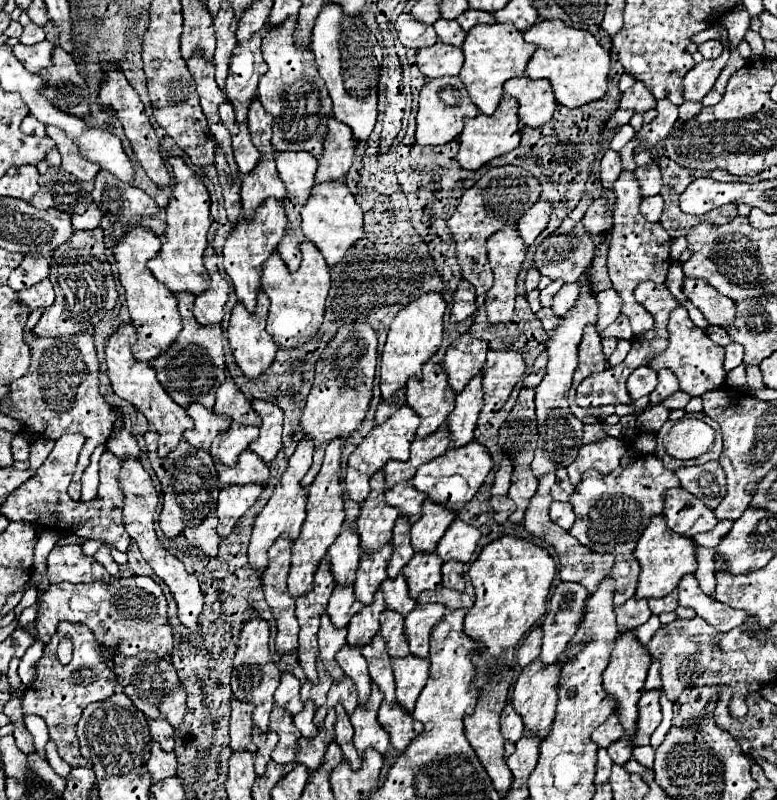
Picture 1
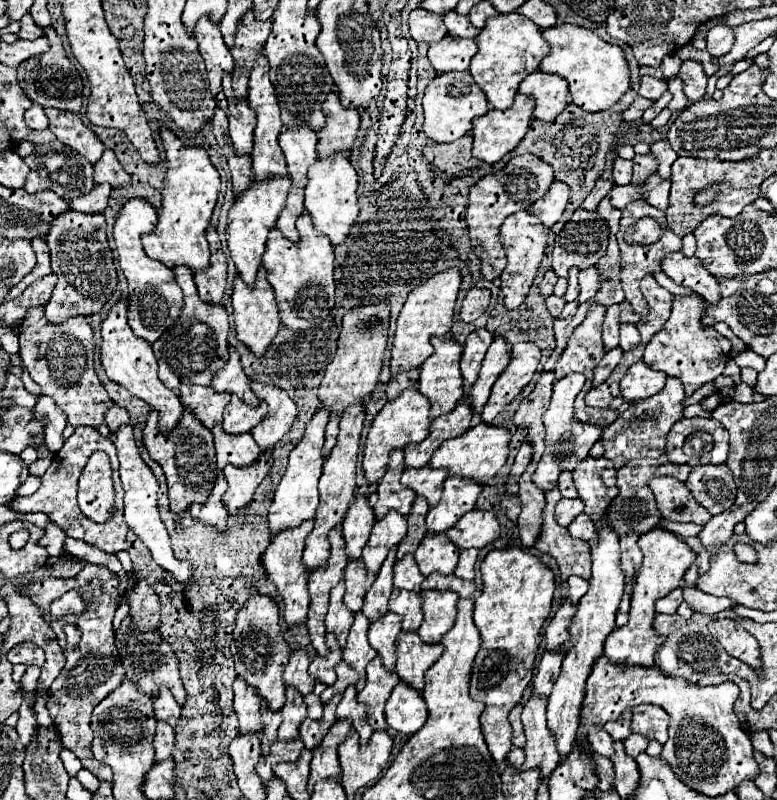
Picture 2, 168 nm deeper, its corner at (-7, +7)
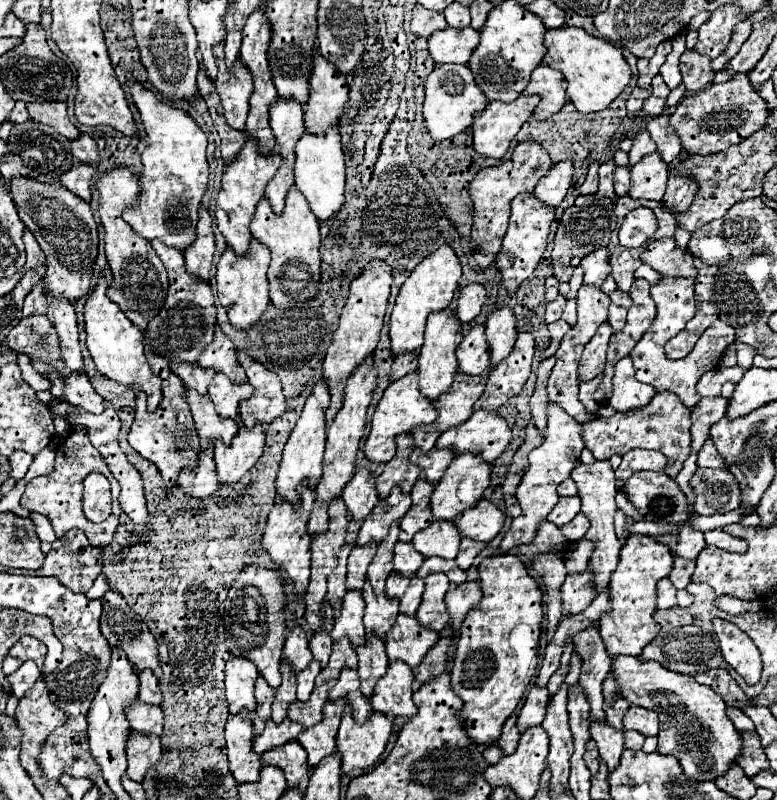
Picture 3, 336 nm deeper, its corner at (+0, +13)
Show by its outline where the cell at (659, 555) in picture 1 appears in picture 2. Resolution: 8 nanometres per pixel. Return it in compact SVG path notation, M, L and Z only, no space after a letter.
M653 528L651 532L639 536L637 544L643 552L643 562L641 562L639 570L635 570L635 582L633 582L633 590L631 590L629 622L623 628L615 628L603 644L605 656L611 662L621 664L621 666L653 666L653 654L665 642L665 638L653 630L655 600L663 598L673 588L681 586L685 570L695 560L695 554L685 546L683 538L671 534L663 528Z

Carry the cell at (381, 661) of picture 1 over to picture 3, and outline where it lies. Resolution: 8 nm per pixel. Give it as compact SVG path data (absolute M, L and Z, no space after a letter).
M370 584L364 586L362 596L366 602L366 614L364 614L366 632L384 638L398 616L398 602L388 598L386 594L376 596L370 588Z

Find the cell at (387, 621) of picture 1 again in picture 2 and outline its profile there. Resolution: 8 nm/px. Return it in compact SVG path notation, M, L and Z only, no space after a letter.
M395 588L391 594L389 610L403 616L403 630L419 630L421 620L423 620L423 610L421 610L421 594L409 592L409 590L399 590Z

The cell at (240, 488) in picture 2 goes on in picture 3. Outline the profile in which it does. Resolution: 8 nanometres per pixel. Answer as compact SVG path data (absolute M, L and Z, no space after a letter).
M240 426L240 432L230 444L216 440L214 460L218 466L218 480L222 484L236 484L264 452L264 428L254 426L252 430Z

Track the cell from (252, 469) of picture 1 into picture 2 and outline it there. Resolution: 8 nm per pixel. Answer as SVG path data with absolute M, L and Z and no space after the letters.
M219 424L211 430L215 438L217 452L217 468L223 470L225 464L233 466L249 466L259 460L259 452L263 452L257 442L253 442L251 434L227 434Z

